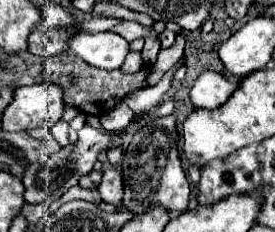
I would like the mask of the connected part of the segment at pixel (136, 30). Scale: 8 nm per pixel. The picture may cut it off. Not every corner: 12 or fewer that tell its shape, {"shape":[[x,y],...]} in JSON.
{"shape":[[122,21],[120,25],[112,27],[110,31],[132,39],[138,37],[158,37],[154,29],[134,23]]}

